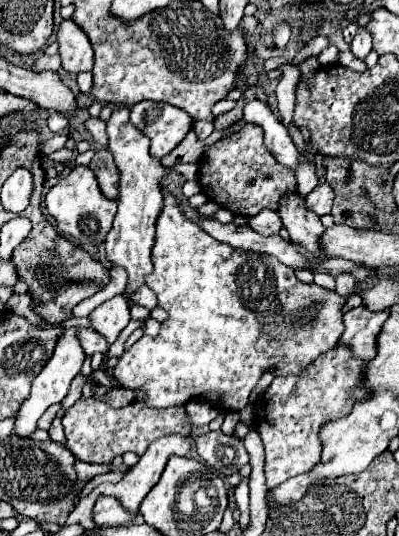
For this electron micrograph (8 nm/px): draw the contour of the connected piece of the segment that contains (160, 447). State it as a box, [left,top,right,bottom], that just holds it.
[93,435,193,511]

